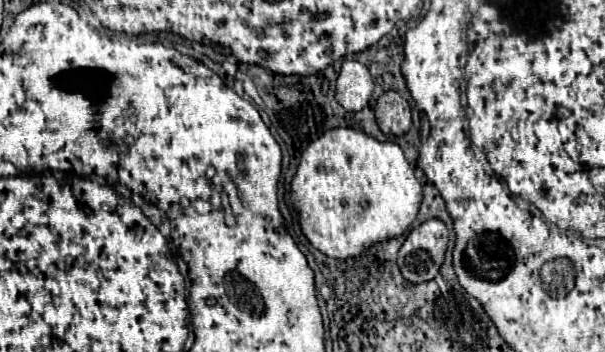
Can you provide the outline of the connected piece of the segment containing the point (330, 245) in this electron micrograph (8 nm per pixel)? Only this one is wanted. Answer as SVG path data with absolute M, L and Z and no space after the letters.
M333 128L307 146L301 156L297 174L291 182L293 204L301 214L301 228L309 242L331 258L359 256L369 246L397 238L415 220L421 204L421 184L417 182L411 164L395 142L379 142L355 128Z

